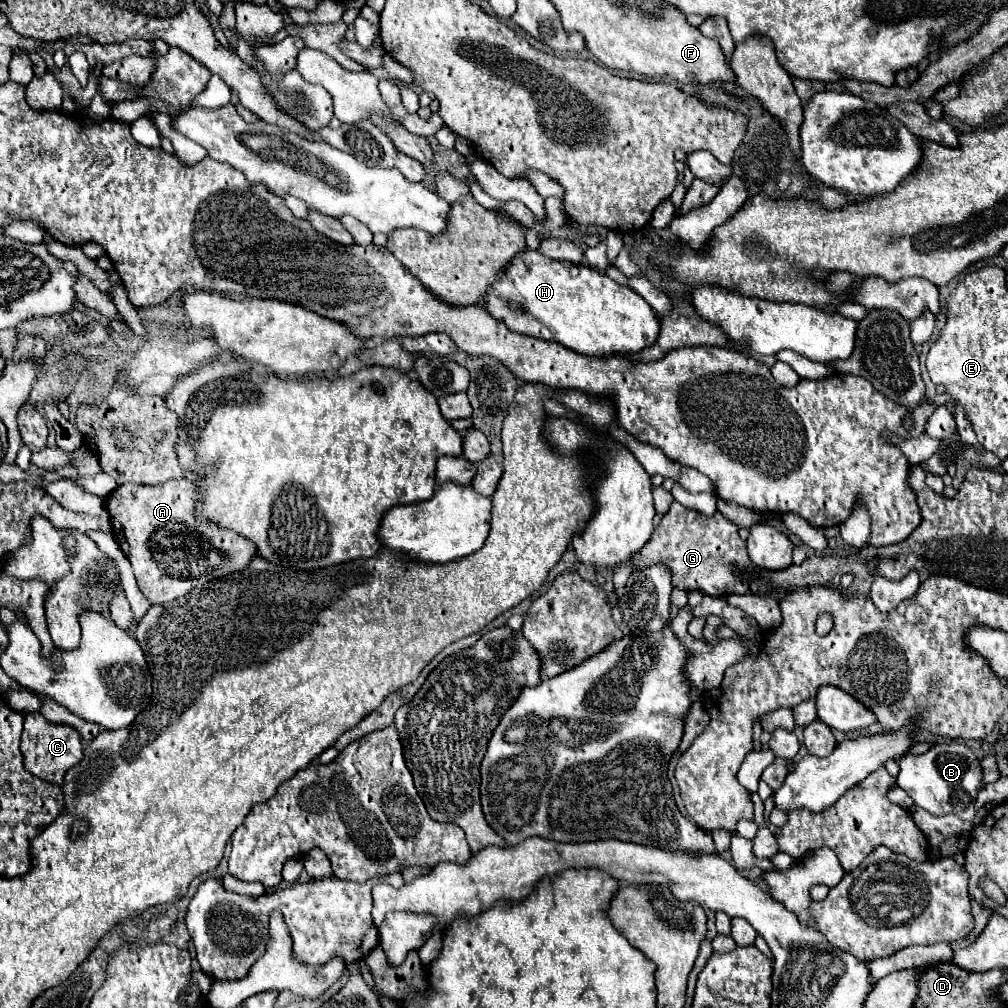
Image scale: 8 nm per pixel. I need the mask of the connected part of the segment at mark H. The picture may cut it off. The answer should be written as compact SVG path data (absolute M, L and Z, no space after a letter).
M530 249L516 253L512 257L508 269L498 275L498 281L494 285L488 287L488 291L482 295L482 301L478 301L478 305L486 307L488 313L496 321L502 321L510 331L538 337L544 341L556 341L566 345L572 351L590 357L610 357L610 355L642 351L644 347L656 343L658 327L660 327L656 311L628 285L618 285L602 271L596 271L592 267L572 265L568 261L556 261Z

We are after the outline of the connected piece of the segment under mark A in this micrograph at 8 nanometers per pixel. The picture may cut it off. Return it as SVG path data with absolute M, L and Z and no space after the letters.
M168 479L160 485L134 485L126 483L116 487L106 499L106 511L110 513L110 523L116 539L124 555L130 559L140 591L146 595L150 603L166 603L176 597L182 597L196 585L208 583L216 577L224 577L228 573L236 573L252 561L256 555L256 547L246 537L240 537L236 531L216 529L208 523L198 523L194 519L194 509L198 507L196 487L188 479Z

